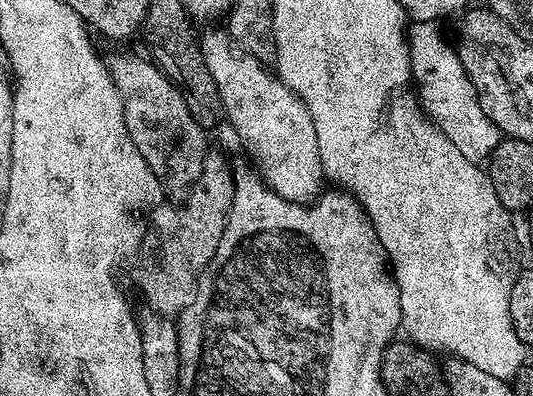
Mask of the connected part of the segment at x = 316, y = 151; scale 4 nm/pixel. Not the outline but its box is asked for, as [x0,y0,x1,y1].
[200,28,324,205]

